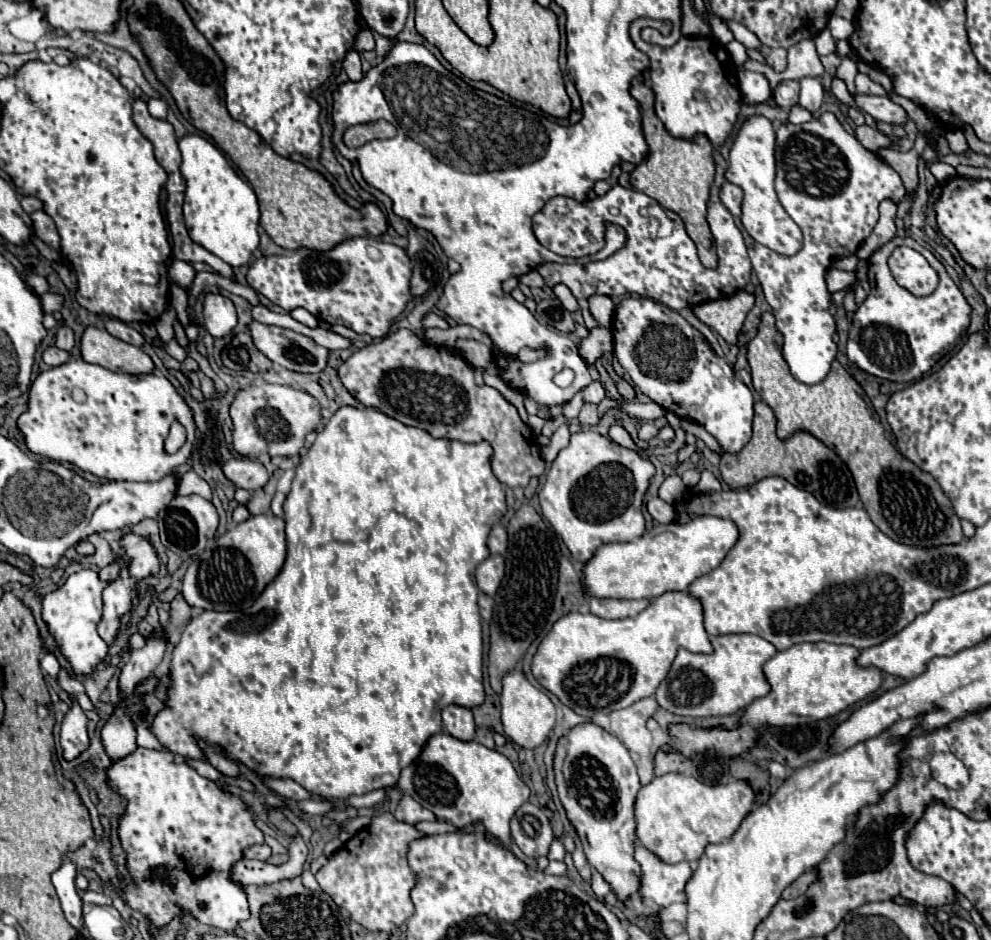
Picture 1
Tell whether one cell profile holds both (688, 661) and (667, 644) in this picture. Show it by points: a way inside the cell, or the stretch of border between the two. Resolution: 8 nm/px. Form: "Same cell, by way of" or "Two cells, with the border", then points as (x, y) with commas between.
Two cells, with the border (654, 696), (657, 686), (667, 677), (671, 664), (677, 655), (677, 650), (683, 647), (689, 650), (689, 652), (710, 654), (713, 652), (710, 637)

